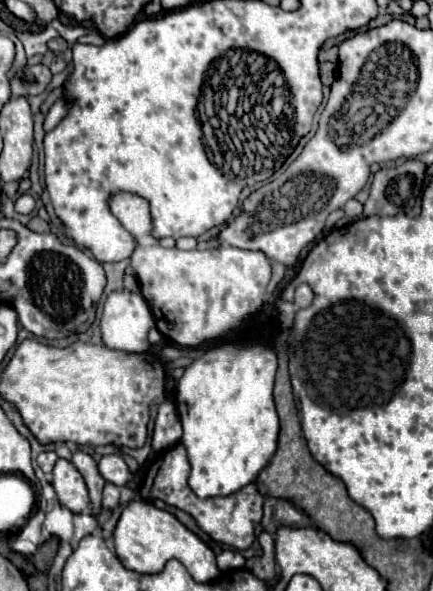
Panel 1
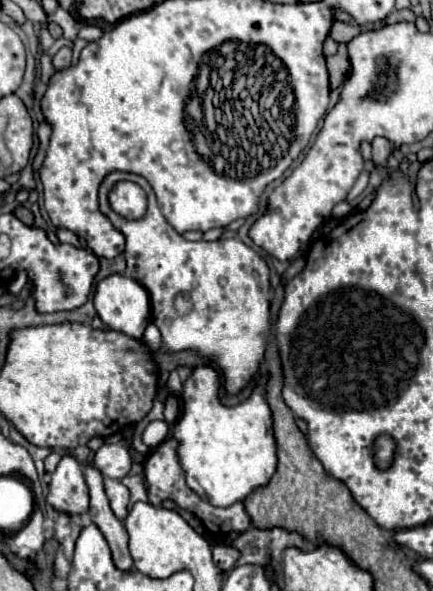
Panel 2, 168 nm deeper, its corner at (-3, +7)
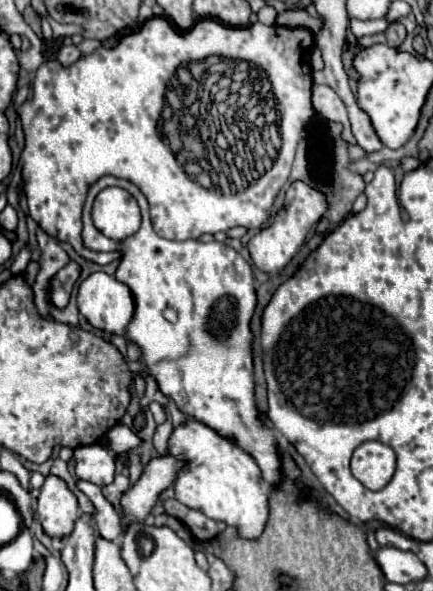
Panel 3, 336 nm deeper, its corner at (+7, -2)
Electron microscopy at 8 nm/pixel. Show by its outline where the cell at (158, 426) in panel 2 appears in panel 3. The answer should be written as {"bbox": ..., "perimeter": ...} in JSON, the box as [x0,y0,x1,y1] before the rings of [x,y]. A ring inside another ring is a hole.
{"bbox":[105,423,143,455],"perimeter":[[[123,423],[115,425],[115,427],[107,433],[105,441],[107,441],[109,449],[111,449],[113,453],[117,453],[117,455],[123,455],[123,453],[127,453],[127,451],[131,451],[131,449],[137,449],[137,447],[143,443],[143,441],[141,441],[129,427],[125,427]]]}

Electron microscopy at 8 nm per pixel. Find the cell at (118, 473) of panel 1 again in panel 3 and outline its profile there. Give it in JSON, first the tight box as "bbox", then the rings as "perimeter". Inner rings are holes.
{"bbox":[75,445,115,487],"perimeter":[[[87,445],[75,449],[75,473],[79,479],[91,481],[99,487],[111,485],[115,477],[115,459],[101,445]]]}

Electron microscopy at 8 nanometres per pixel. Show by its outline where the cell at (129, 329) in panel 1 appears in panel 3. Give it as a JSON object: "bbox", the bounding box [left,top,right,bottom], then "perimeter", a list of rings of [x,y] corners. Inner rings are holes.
{"bbox":[77,271,133,335],"perimeter":[[[101,271],[89,275],[79,285],[77,305],[79,305],[79,311],[95,329],[105,331],[109,335],[125,335],[125,327],[129,325],[129,319],[133,319],[133,295],[129,287],[125,287],[121,281]]]}

